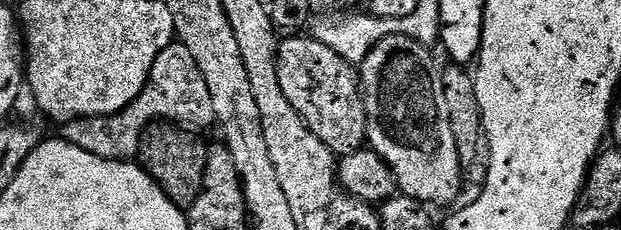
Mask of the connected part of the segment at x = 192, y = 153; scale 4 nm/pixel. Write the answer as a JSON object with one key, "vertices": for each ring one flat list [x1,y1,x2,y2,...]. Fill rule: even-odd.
{"vertices":[[156,122,153,123,151,126,144,129,144,133,140,135,140,151,138,153,139,159,142,161,143,167,147,169,147,171,152,173,154,179,156,179,157,184,159,184,160,189,167,194,169,198,174,201,175,204,182,209,189,209,191,208,193,202,198,198,198,194,202,194,202,186,204,185,204,175,206,174,206,166,208,165,208,153,210,151,209,145,204,145,202,141,199,140,198,137,195,136,195,131,192,130,185,130,183,127,180,126,173,126,171,123,168,122]]}

